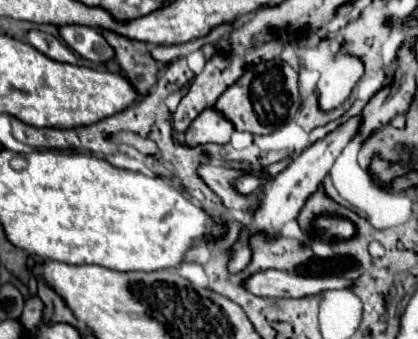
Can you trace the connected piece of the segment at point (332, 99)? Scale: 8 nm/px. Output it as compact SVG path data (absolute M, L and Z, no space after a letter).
M320 41L316 47L306 47L306 45L302 45L302 47L298 47L298 57L300 57L300 67L304 67L304 69L318 69L320 71L320 81L318 81L318 85L316 85L316 89L318 89L318 93L320 93L320 107L324 109L324 111L330 111L330 109L334 109L334 107L340 107L346 99L348 99L348 95L350 95L350 91L352 91L352 87L356 85L356 81L362 77L362 73L364 73L364 65L362 65L362 61L358 59L358 57L348 57L348 55L344 55L342 51L340 51L340 47L338 47L338 43L334 43L334 41Z

